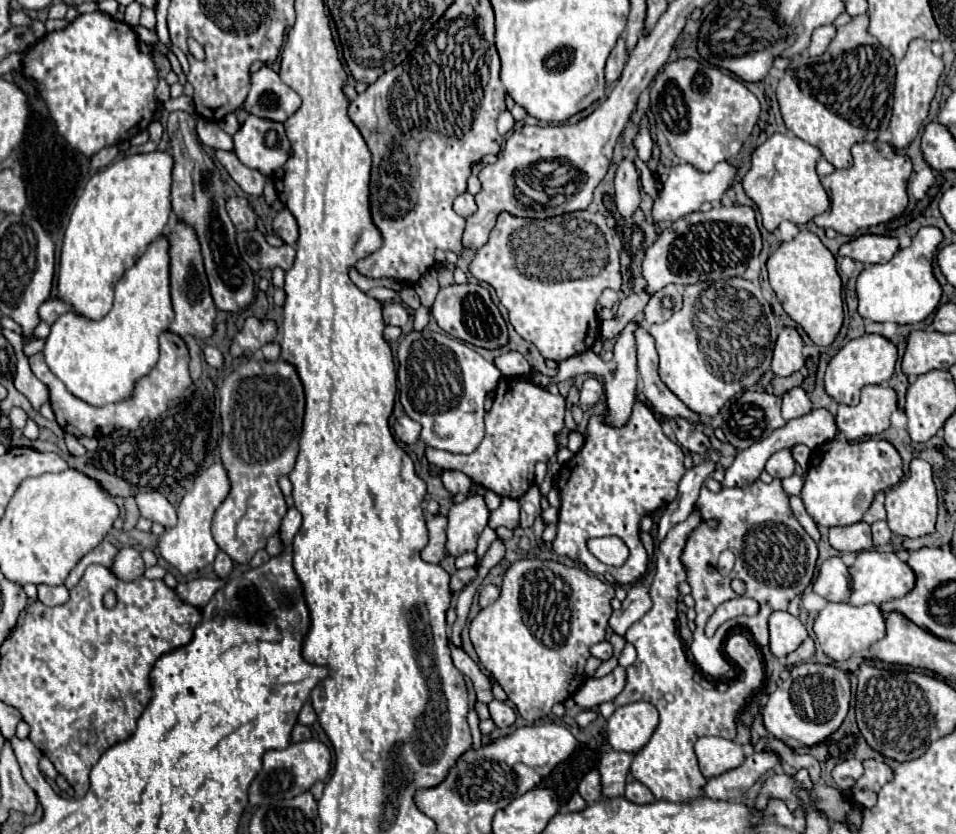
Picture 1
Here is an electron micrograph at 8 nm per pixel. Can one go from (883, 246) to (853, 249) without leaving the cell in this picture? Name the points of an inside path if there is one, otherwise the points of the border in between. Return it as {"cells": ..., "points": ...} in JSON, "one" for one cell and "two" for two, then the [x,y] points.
{"cells":"one","points":[[873,239]]}

